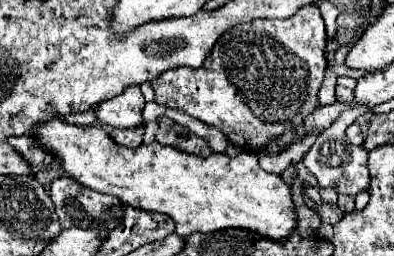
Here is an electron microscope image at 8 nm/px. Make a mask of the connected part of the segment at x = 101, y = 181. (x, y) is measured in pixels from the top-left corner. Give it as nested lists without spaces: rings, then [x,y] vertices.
[[[62,118],[36,122],[32,126],[32,136],[40,148],[44,146],[44,150],[50,150],[54,154],[54,158],[60,162],[60,166],[70,178],[96,192],[112,194],[128,206],[170,216],[176,222],[176,234],[182,238],[192,232],[248,228],[272,240],[284,240],[296,226],[296,210],[294,210],[290,186],[278,174],[268,174],[266,170],[262,170],[256,154],[244,152],[234,158],[230,158],[228,154],[210,154],[208,158],[202,158],[202,156],[184,154],[180,150],[174,150],[172,146],[160,146],[156,140],[148,146],[140,144],[138,148],[126,148],[116,144],[100,124],[76,126],[76,124],[68,124]]]

